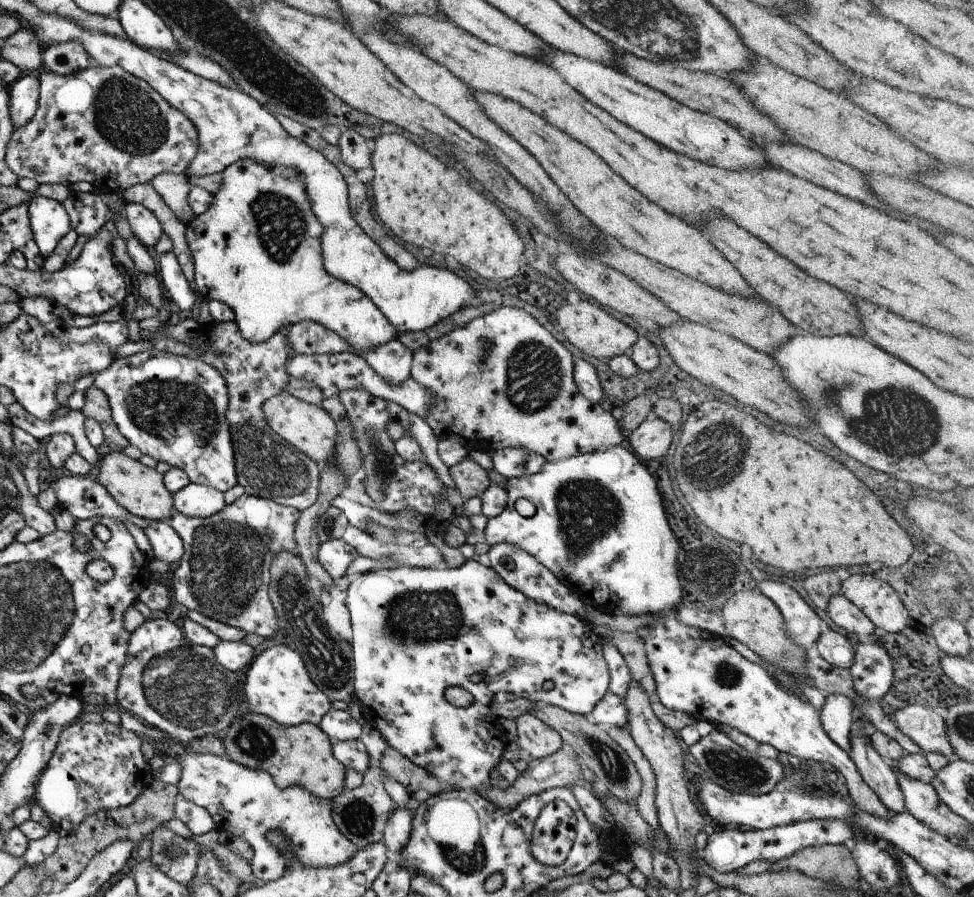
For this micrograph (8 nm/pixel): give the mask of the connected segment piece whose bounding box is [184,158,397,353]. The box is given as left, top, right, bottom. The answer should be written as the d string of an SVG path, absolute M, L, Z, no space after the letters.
M242 158L222 170L221 188L212 194L208 209L185 224L184 237L193 263L193 284L203 299L226 304L234 314L241 336L250 343L260 343L280 331L284 325L299 321L319 323L337 333L359 353L397 338L391 323L378 308L353 285L334 279L322 263L320 236L322 226L311 210L304 182L291 167L262 165Z

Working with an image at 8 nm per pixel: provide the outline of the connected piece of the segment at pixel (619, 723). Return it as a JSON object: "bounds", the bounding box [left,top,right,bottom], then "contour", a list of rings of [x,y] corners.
{"bounds":[587,693,627,727],"contour":[[[605,693],[587,715],[590,723],[602,727],[627,727],[627,711],[623,700],[613,693]]]}

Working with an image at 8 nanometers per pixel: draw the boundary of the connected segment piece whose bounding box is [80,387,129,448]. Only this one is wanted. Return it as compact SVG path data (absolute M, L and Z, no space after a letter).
M97 387L86 388L84 390L84 403L80 411L85 417L94 418L99 423L105 440L112 442L115 446L124 448L129 446L113 422L108 400L102 390Z

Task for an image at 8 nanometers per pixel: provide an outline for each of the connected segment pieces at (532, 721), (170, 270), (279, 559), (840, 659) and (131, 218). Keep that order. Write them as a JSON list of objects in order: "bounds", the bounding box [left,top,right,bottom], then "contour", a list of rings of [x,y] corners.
[{"bounds":[514,713,562,759],"contour":[[[525,713],[515,718],[514,722],[517,734],[515,744],[526,759],[540,759],[560,750],[562,740],[559,734],[536,716]]]},{"bounds":[157,250,196,316],"contour":[[[172,250],[157,254],[159,263],[159,278],[163,282],[163,288],[167,291],[170,298],[177,304],[183,316],[185,311],[191,311],[196,294],[192,286],[181,272],[179,263]]]},{"bounds":[268,551,354,702],"contour":[[[279,551],[270,562],[269,572],[268,597],[288,644],[299,653],[309,678],[330,702],[348,702],[354,694],[352,650],[325,624],[322,606],[311,593],[309,577],[300,558],[295,552]]]},{"bounds":[815,628,854,669],"contour":[[[824,628],[815,646],[819,656],[833,666],[848,669],[853,664],[854,646],[843,634]]]},{"bounds":[123,202,162,249],"contour":[[[124,202],[123,214],[132,236],[147,249],[155,246],[162,230],[153,213],[138,203]]]}]

